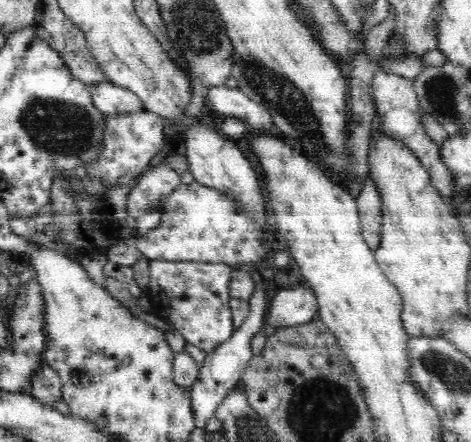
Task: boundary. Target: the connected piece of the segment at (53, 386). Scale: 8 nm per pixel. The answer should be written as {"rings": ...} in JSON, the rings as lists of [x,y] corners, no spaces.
{"rings":[[[42,363],[34,373],[29,393],[42,405],[54,408],[54,403],[63,399],[59,373],[48,364]]]}

